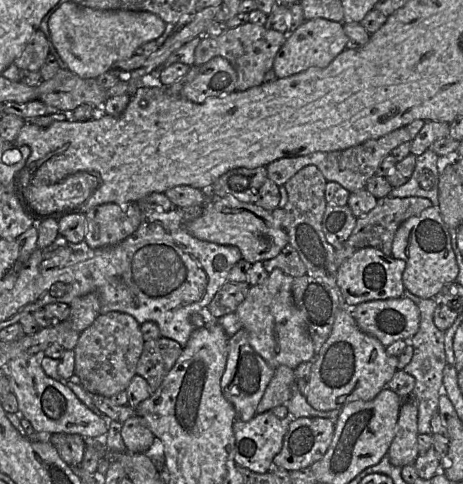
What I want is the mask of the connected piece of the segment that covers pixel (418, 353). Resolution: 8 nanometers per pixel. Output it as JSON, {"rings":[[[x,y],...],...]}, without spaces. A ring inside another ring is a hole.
{"rings":[[[406,289],[403,295],[411,299],[420,311],[419,329],[409,339],[409,344],[413,347],[413,356],[403,370],[415,378],[412,394],[417,400],[418,433],[430,434],[432,433],[430,421],[432,416],[438,412],[439,396],[443,391],[443,370],[447,364],[444,350],[444,332],[434,324],[435,301],[433,298],[423,299]]]}

